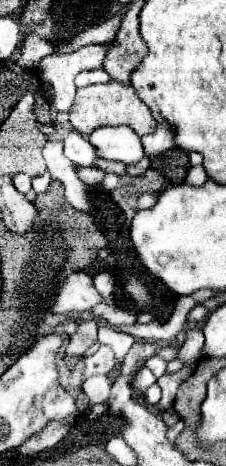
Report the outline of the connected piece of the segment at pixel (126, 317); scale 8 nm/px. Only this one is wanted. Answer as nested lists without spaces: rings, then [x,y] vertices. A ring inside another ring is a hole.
[[[103,302],[94,306],[90,311],[113,326],[131,325],[137,321],[137,313],[135,311],[120,307],[110,307]]]

